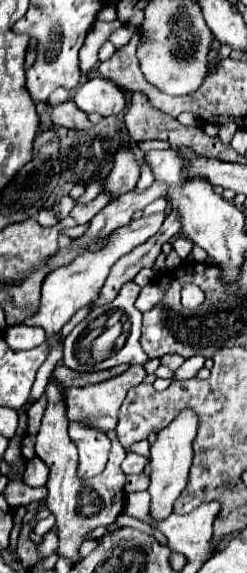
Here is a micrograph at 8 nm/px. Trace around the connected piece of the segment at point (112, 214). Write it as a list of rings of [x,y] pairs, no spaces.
[[[157,181],[143,193],[129,191],[125,195],[119,195],[91,219],[87,233],[79,239],[79,247],[85,247],[91,241],[103,239],[117,227],[129,225],[135,211],[141,211],[145,205],[149,205],[151,201],[155,201],[159,197],[165,197],[165,183],[157,183]]]

